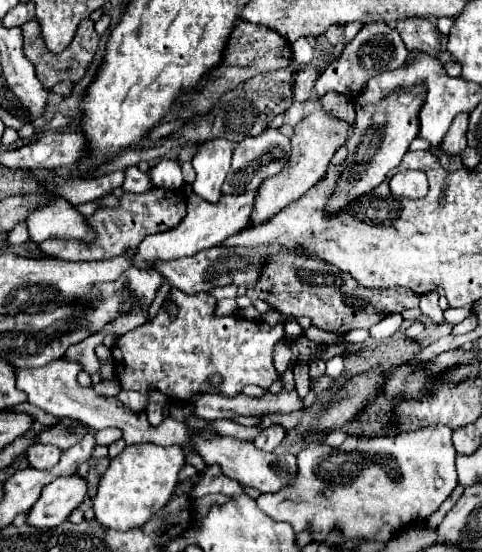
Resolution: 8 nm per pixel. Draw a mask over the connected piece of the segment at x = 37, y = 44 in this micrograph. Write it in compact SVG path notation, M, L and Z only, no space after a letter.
M32 19L30 23L24 23L22 25L22 33L24 33L24 51L26 51L26 57L34 63L36 67L36 75L40 79L40 83L46 87L46 89L52 89L56 83L60 81L78 81L84 77L92 57L94 57L94 51L98 47L98 33L94 31L94 21L92 19L82 19L78 29L76 29L76 35L72 39L72 43L62 51L62 53L52 53L46 45L44 45L44 39L42 39L42 31L40 31L40 23L38 19Z

